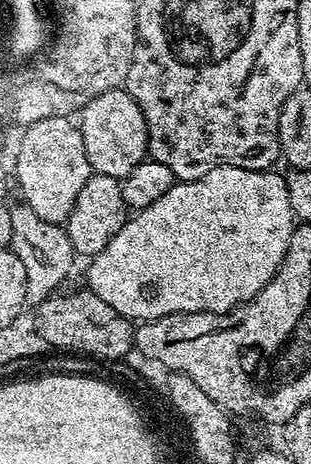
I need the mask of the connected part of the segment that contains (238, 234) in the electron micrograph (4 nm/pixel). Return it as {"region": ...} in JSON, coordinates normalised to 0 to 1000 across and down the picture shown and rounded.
{"region":[[[704,360],[675,364],[643,386],[627,386],[621,394],[569,390],[553,405],[534,412],[521,425],[508,427],[469,450],[434,457],[344,524],[341,537],[293,556],[277,597],[280,621],[322,640],[328,649],[354,657],[360,666],[392,681],[405,681],[418,692],[473,694],[479,688],[505,688],[514,681],[559,681],[582,675],[614,675],[621,670],[704,670],[711,675],[743,670],[749,662],[772,659],[797,644],[814,644],[849,616],[881,597],[894,571],[926,534],[926,522],[939,509],[945,487],[945,461],[923,425],[923,390],[910,375],[887,371],[887,364],[855,369],[807,369],[804,364],[765,364],[762,360]]]}

